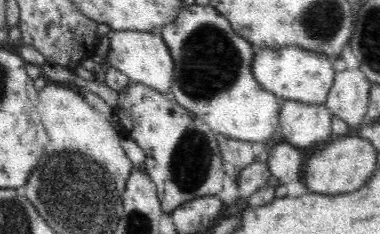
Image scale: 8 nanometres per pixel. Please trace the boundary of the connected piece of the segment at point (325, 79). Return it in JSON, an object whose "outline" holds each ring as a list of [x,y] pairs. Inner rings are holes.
{"outline":[[[254,47],[252,74],[260,86],[286,101],[298,101],[314,105],[325,104],[326,96],[332,88],[335,75],[332,60],[324,53],[316,53],[302,47],[282,47],[262,49]]]}

